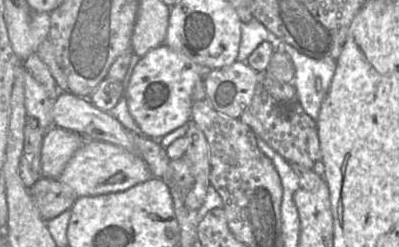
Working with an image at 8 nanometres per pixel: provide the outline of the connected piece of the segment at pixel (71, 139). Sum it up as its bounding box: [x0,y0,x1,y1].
[42,128,82,179]

